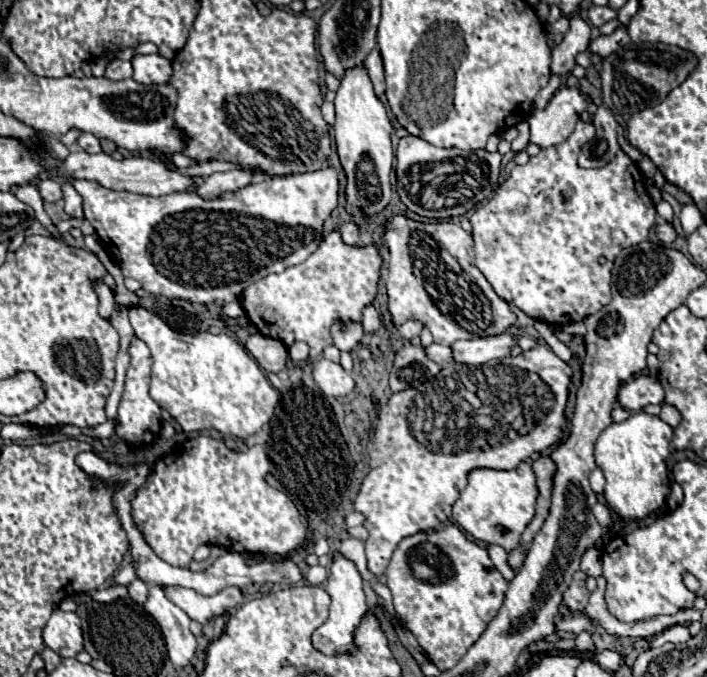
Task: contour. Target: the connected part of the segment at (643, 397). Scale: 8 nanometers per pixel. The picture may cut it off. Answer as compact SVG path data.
M641 375L619 389L619 405L629 411L641 411L649 403L663 403L665 393L655 377Z

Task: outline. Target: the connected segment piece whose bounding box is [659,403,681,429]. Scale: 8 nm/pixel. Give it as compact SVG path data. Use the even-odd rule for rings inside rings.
M663 403L661 407L663 407L663 409L661 409L661 415L659 415L659 417L675 429L675 427L681 423L681 415L679 415L679 411L677 411L675 407L671 407L671 405L665 405L665 403Z

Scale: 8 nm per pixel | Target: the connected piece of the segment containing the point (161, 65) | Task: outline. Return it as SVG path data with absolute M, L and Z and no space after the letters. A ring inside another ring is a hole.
M133 55L131 65L133 65L133 79L143 85L167 83L173 73L171 61L161 55Z

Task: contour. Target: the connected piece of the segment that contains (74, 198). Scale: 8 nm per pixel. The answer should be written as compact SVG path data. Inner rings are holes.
M63 179L63 201L65 201L65 213L69 217L83 217L83 207L81 207L81 197L73 189L69 179Z

